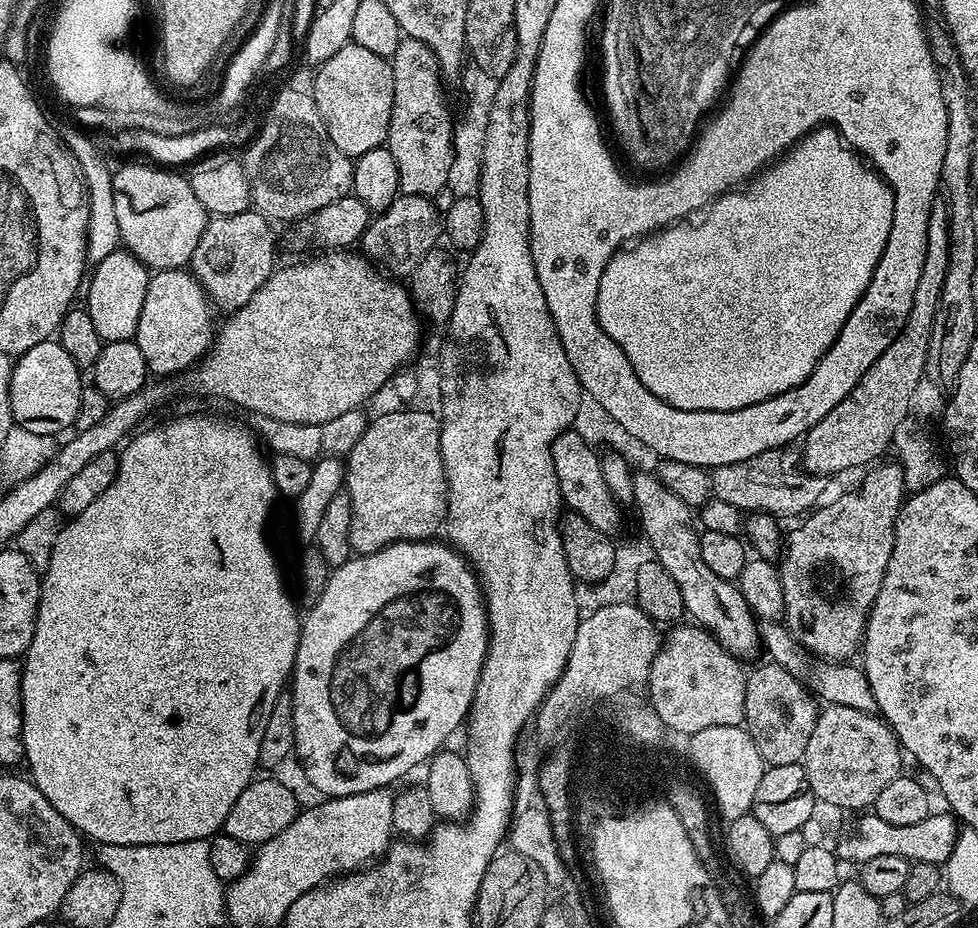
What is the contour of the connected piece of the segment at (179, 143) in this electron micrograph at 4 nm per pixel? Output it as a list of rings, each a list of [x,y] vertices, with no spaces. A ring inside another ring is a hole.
[[[250,115],[232,126],[208,125],[207,128],[199,128],[197,131],[187,132],[184,135],[160,135],[144,129],[126,129],[111,133],[103,133],[95,137],[96,145],[105,154],[144,154],[153,163],[160,166],[176,168],[180,165],[189,165],[204,155],[215,151],[218,146],[230,145],[232,148],[245,147],[249,141],[260,132],[262,120],[258,115]],[[244,136],[244,141],[240,140]]]

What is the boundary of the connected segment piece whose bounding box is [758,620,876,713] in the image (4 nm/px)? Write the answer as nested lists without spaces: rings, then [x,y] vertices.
[[[760,620],[758,627],[760,629],[760,642],[763,651],[768,651],[767,659],[782,666],[788,670],[794,678],[803,681],[806,676],[806,684],[809,689],[819,699],[824,699],[825,705],[837,704],[838,706],[850,706],[850,710],[862,710],[863,712],[876,712],[876,703],[872,697],[872,691],[868,685],[868,680],[864,677],[863,667],[856,668],[852,662],[812,662],[816,664],[808,664],[810,661],[810,653],[808,649],[802,647],[797,640],[788,631],[783,623],[775,620]]]

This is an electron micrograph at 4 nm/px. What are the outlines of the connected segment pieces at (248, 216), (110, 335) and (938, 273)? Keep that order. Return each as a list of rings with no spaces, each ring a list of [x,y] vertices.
[[[247,210],[229,216],[215,216],[209,219],[202,230],[202,238],[198,238],[198,246],[190,261],[190,271],[203,286],[205,294],[217,309],[224,314],[231,314],[236,309],[246,306],[250,298],[272,277],[276,260],[276,240],[272,237],[273,225],[255,210]]]
[[[127,250],[107,255],[92,269],[86,284],[86,307],[90,319],[94,321],[94,330],[98,330],[101,340],[105,342],[133,339],[138,330],[138,318],[142,315],[142,301],[146,298],[150,270],[135,254]]]
[[[937,198],[932,204],[930,222],[926,226],[926,258],[922,258],[922,278],[918,278],[918,286],[914,290],[914,302],[910,302],[910,314],[906,318],[906,326],[902,326],[902,330],[898,330],[898,338],[894,338],[894,342],[890,342],[890,346],[882,350],[878,362],[874,362],[874,366],[870,366],[870,370],[862,374],[858,386],[854,386],[854,390],[850,390],[850,394],[846,394],[846,398],[842,398],[842,402],[838,402],[838,406],[834,406],[834,410],[826,414],[826,418],[822,418],[822,422],[815,424],[803,436],[802,467],[804,471],[812,473],[813,476],[829,478],[828,476],[836,476],[839,472],[848,472],[851,468],[863,469],[879,461],[883,457],[880,455],[886,450],[889,451],[898,424],[913,411],[912,399],[915,398],[916,391],[920,388],[920,380],[925,379],[924,367],[930,346],[930,334],[934,326],[934,314],[942,298],[942,282],[946,282],[946,266],[950,266],[949,215],[949,205],[943,199]]]

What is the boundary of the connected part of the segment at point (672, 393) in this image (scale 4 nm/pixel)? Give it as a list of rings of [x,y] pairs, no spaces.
[[[831,126],[815,128],[813,132],[809,132],[807,136],[800,139],[797,144],[793,144],[791,148],[787,149],[784,155],[779,157],[775,163],[765,168],[764,171],[756,173],[743,186],[731,192],[725,192],[723,196],[716,197],[703,213],[703,216],[705,216],[701,224],[688,224],[692,222],[670,224],[667,228],[661,228],[659,232],[654,232],[651,236],[645,236],[629,243],[621,248],[619,252],[614,253],[606,268],[602,270],[602,282],[598,282],[598,298],[596,299],[596,317],[598,322],[602,326],[602,330],[606,330],[606,334],[610,334],[610,338],[614,338],[614,342],[618,342],[622,354],[626,354],[630,366],[634,366],[634,374],[638,374],[638,382],[642,382],[642,386],[646,386],[646,390],[650,390],[650,394],[662,398],[662,402],[666,402],[678,410],[729,412],[730,410],[742,410],[746,406],[754,406],[758,402],[766,402],[766,398],[774,398],[778,394],[782,394],[786,390],[806,382],[806,378],[810,378],[810,374],[814,370],[814,366],[822,358],[822,354],[826,354],[826,350],[830,350],[834,338],[838,338],[846,318],[850,318],[850,314],[854,310],[854,306],[862,298],[866,286],[870,286],[870,278],[874,278],[874,270],[878,266],[878,258],[882,258],[882,250],[886,250],[886,242],[890,238],[890,226],[894,222],[895,197],[896,193],[885,182],[883,176],[871,164],[867,163],[863,156],[849,148],[835,128]]]

